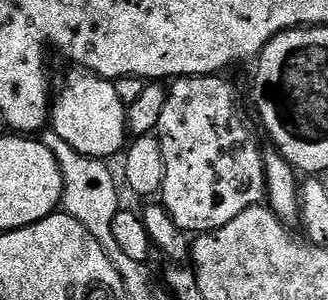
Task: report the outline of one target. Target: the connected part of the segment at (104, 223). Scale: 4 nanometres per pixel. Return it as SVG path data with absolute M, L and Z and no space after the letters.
M50 128L44 129L40 133L39 139L54 154L62 174L62 198L60 200L62 211L74 218L75 221L81 222L85 226L86 232L96 238L97 244L105 250L105 254L111 252L111 248L118 247L113 235L113 220L121 210L121 204L119 204L119 190L117 188L119 184L116 175L114 178L109 170L109 164L90 156L77 154Z

